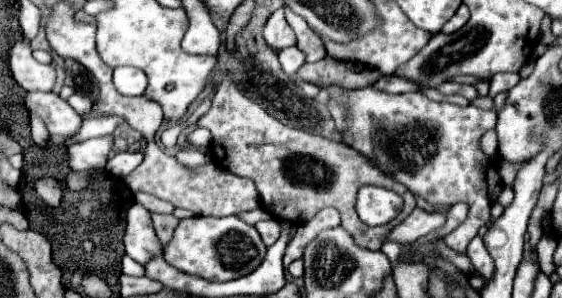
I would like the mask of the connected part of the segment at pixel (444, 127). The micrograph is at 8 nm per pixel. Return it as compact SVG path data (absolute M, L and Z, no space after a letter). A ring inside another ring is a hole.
M324 87L330 91L328 109L338 131L352 135L352 147L368 155L386 175L406 185L436 207L448 209L458 201L470 205L466 221L444 237L444 243L464 253L478 229L490 221L490 207L496 203L504 184L495 161L480 151L480 137L496 125L496 111L474 105L454 105L448 101L430 101L422 93L390 95L372 87L342 91L340 87ZM346 109L350 111L346 119Z

